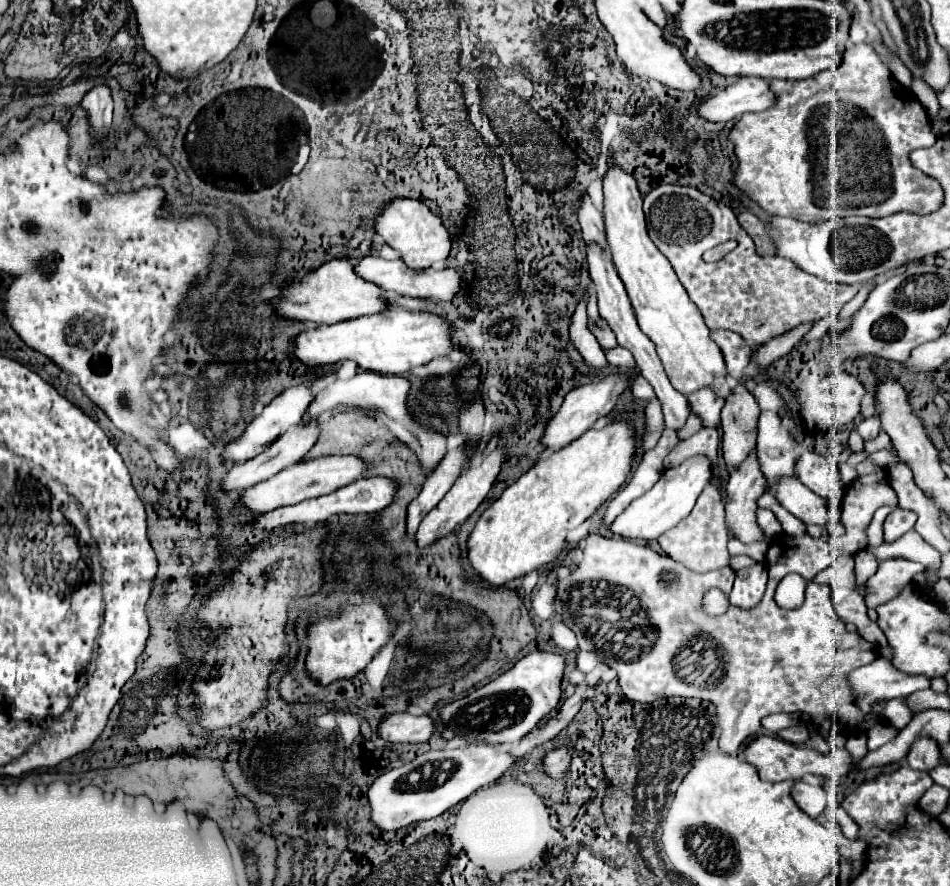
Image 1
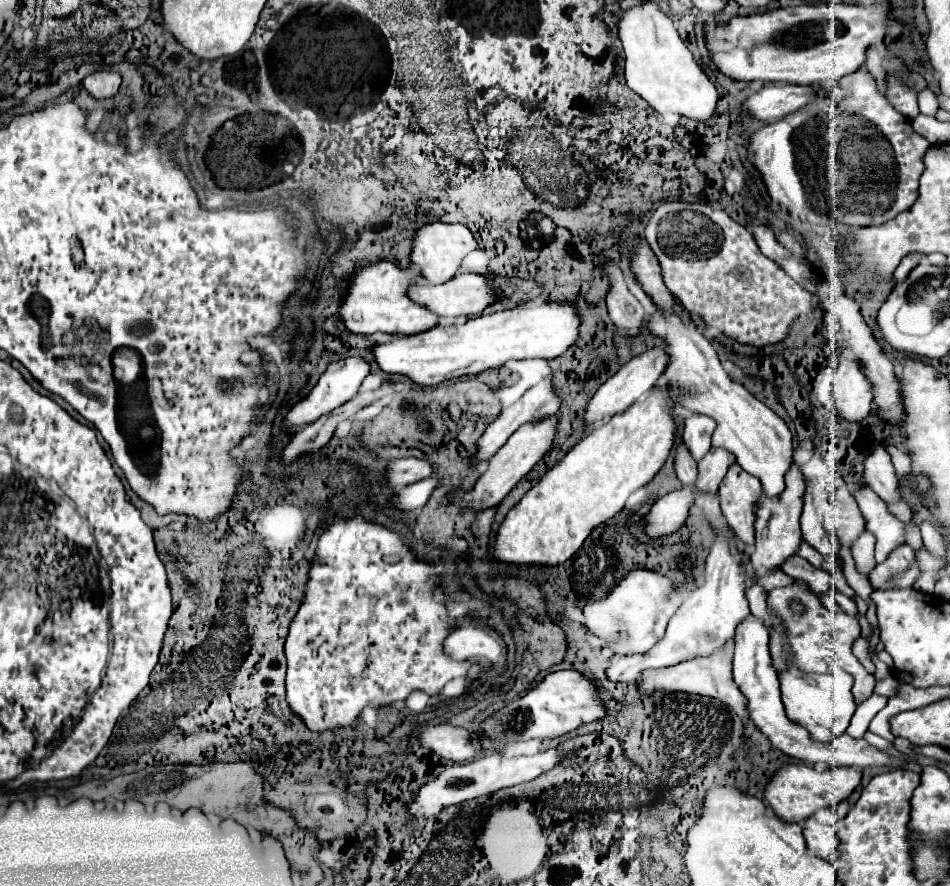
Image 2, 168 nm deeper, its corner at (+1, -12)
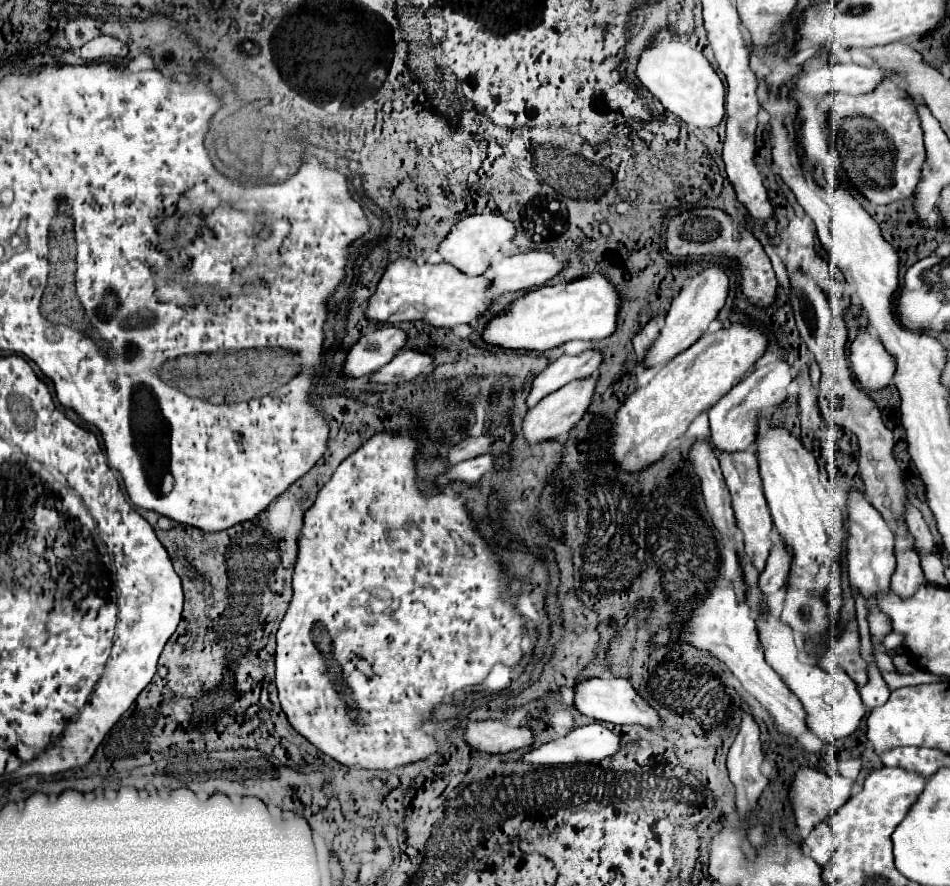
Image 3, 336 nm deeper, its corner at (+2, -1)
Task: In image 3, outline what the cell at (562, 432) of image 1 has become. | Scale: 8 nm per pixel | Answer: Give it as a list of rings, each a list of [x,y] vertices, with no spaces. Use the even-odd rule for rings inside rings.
[[[709,265],[709,267],[701,269],[697,275],[693,275],[689,279],[689,283],[681,289],[681,293],[673,299],[671,309],[665,319],[665,327],[661,329],[661,335],[657,337],[653,347],[647,351],[645,365],[661,367],[669,359],[673,359],[677,353],[691,347],[701,337],[701,333],[717,319],[719,311],[723,309],[723,305],[727,301],[727,295],[729,295],[729,277],[721,265]]]

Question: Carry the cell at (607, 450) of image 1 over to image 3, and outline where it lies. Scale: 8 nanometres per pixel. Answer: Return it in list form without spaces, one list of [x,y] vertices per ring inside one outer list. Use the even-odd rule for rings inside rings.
[[[733,323],[731,327],[703,335],[689,349],[665,363],[657,375],[647,385],[639,387],[617,411],[611,443],[619,467],[631,471],[655,463],[667,451],[669,443],[687,431],[689,423],[699,413],[711,409],[745,377],[765,355],[767,347],[769,337],[765,331],[753,325]]]

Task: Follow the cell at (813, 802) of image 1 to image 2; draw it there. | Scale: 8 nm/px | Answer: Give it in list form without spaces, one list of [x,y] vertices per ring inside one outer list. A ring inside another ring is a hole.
[[[810,816],[810,820],[804,822],[804,838],[806,838],[808,848],[814,854],[818,854],[818,856],[822,856],[826,860],[838,858],[840,840],[838,840],[832,826],[820,824],[820,822],[816,822],[814,816]]]

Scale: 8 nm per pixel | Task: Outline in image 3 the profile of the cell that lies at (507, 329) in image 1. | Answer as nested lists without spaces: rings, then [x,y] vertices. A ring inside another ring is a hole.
[[[593,273],[591,277],[545,285],[521,299],[517,299],[509,311],[501,317],[495,317],[483,339],[489,345],[501,345],[505,349],[525,349],[525,351],[545,351],[559,347],[573,339],[605,339],[617,331],[617,315],[621,309],[623,297],[617,291],[617,285],[601,275]]]

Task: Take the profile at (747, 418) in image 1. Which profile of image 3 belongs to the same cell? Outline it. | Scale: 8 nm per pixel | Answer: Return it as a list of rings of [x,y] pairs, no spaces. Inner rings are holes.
[[[715,451],[719,463],[721,463],[721,471],[725,477],[725,483],[729,487],[731,499],[733,499],[733,509],[735,509],[735,517],[737,517],[737,527],[743,533],[745,539],[745,553],[749,555],[749,559],[753,561],[753,567],[761,573],[761,569],[765,569],[765,559],[769,557],[771,551],[771,531],[773,531],[773,521],[765,503],[765,497],[761,493],[761,479],[757,473],[757,459],[751,453],[745,451],[737,451],[737,453],[721,453]]]

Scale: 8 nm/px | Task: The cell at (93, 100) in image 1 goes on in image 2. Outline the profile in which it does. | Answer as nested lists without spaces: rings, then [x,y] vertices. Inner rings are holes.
[[[94,72],[94,74],[84,78],[82,86],[96,100],[114,98],[118,88],[120,88],[120,74],[116,74],[116,72]]]

